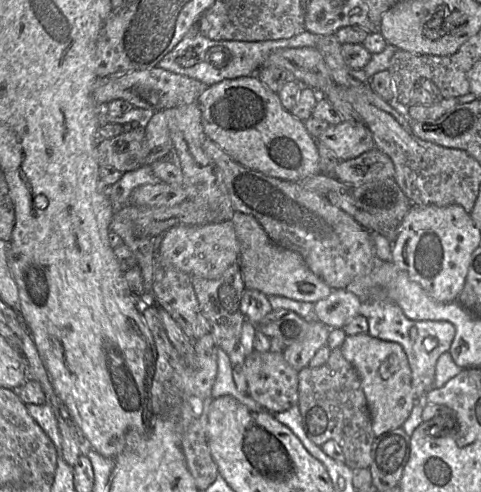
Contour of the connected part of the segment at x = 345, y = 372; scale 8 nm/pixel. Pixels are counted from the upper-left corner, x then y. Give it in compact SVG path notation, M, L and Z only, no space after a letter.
M340 348L333 349L322 366L298 371L297 406L305 434L315 445L320 447L334 440L343 451L346 465L352 469L369 468L376 438L371 415L359 373L343 356Z

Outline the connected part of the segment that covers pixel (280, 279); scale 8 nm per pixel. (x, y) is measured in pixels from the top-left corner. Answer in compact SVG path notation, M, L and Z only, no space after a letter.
M234 212L231 223L240 243L239 266L247 290L309 303L329 296L333 289L308 268L301 255L272 242L253 216Z

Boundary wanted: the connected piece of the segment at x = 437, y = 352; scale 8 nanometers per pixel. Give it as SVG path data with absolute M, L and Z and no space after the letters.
M374 288L370 295L362 300L359 313L369 323L369 335L401 345L411 368L412 388L417 401L425 403L424 395L429 389L434 388L436 363L443 353L449 351L455 337L454 325L444 320L411 320L400 306L388 299L379 288Z

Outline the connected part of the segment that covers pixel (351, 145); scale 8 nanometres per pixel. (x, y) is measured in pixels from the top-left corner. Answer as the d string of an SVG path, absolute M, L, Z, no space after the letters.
M349 122L330 125L317 140L328 147L340 161L356 158L375 148L371 131Z

